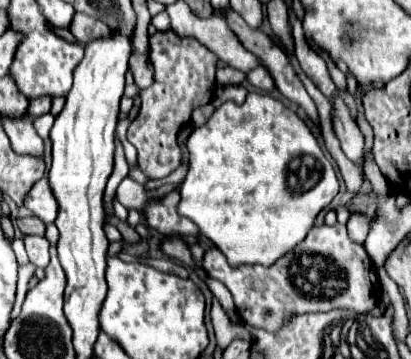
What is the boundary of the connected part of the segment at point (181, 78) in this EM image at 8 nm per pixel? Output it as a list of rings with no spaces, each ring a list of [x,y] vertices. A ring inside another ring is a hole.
[[[171,29],[169,31],[157,31],[155,35],[151,35],[149,43],[151,43],[149,61],[153,65],[153,83],[151,83],[151,87],[141,91],[141,109],[139,109],[139,115],[133,119],[129,131],[127,131],[127,139],[137,149],[137,155],[139,155],[137,163],[141,167],[141,171],[149,179],[161,179],[161,177],[167,177],[169,173],[173,173],[181,163],[181,149],[177,145],[177,133],[179,133],[181,125],[189,123],[191,111],[195,109],[195,105],[205,105],[213,97],[215,71],[217,71],[217,61],[219,59],[213,51],[209,51],[197,39],[179,37]]]

